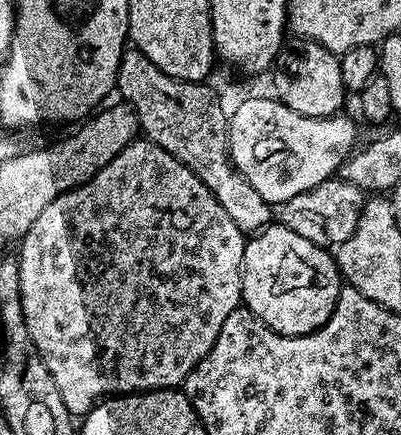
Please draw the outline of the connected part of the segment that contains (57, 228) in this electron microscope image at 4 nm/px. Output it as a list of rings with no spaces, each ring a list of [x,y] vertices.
[[[145,138],[134,139],[127,148],[120,150],[120,154],[116,154],[116,158],[112,158],[112,162],[108,162],[108,166],[104,166],[88,182],[81,184],[79,188],[73,188],[70,192],[61,192],[52,202],[48,202],[48,207],[40,213],[40,218],[36,218],[36,222],[32,222],[30,229],[22,235],[20,241],[22,249],[16,252],[16,259],[19,264],[20,302],[23,303],[24,323],[28,326],[28,333],[31,335],[32,342],[35,343],[36,350],[39,351],[40,358],[44,360],[49,373],[52,374],[52,379],[56,382],[57,389],[60,390],[64,405],[67,406],[67,410],[74,418],[85,416],[87,412],[92,411],[98,401],[112,396],[155,390],[174,390],[185,385],[188,374],[206,357],[208,350],[212,350],[212,346],[216,342],[216,334],[220,334],[220,326],[224,326],[228,314],[232,314],[232,310],[236,310],[242,304],[242,259],[244,258],[246,242],[247,237],[240,230],[236,230],[232,218],[228,218],[224,206],[220,206],[220,202],[216,202],[212,190],[208,190],[208,186],[204,186],[204,182],[200,182],[200,178],[196,178],[196,174],[192,174],[192,170],[188,170],[188,166],[184,166],[176,158],[172,158],[172,154],[168,154],[168,150],[156,146]]]

